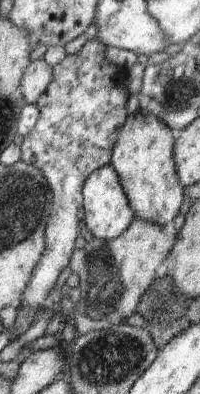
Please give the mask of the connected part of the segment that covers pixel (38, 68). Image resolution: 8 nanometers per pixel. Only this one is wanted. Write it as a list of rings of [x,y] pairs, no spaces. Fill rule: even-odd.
[[[34,60],[25,68],[22,94],[26,104],[36,104],[53,81],[52,67],[44,60]]]

